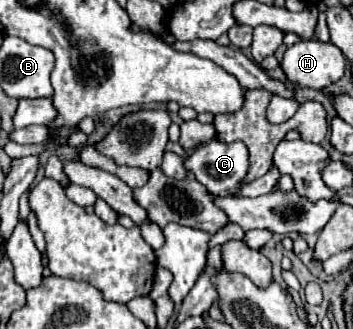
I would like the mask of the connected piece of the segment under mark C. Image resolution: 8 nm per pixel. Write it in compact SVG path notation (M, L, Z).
M211 140L185 156L183 164L209 192L227 196L243 184L247 172L247 148L243 142L225 144Z

